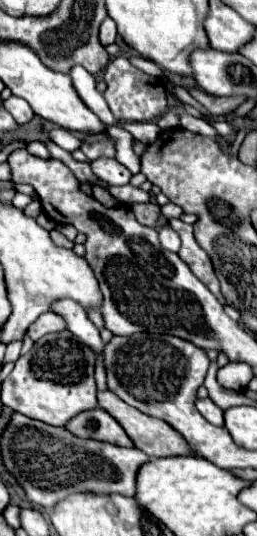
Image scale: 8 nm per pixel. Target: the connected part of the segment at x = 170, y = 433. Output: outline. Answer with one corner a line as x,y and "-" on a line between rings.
112,391
98,393
98,405
108,411
130,435
138,449
150,457
168,457
168,455
192,455
192,449
186,445
186,439
174,431
162,419
154,419
136,411
124,403

